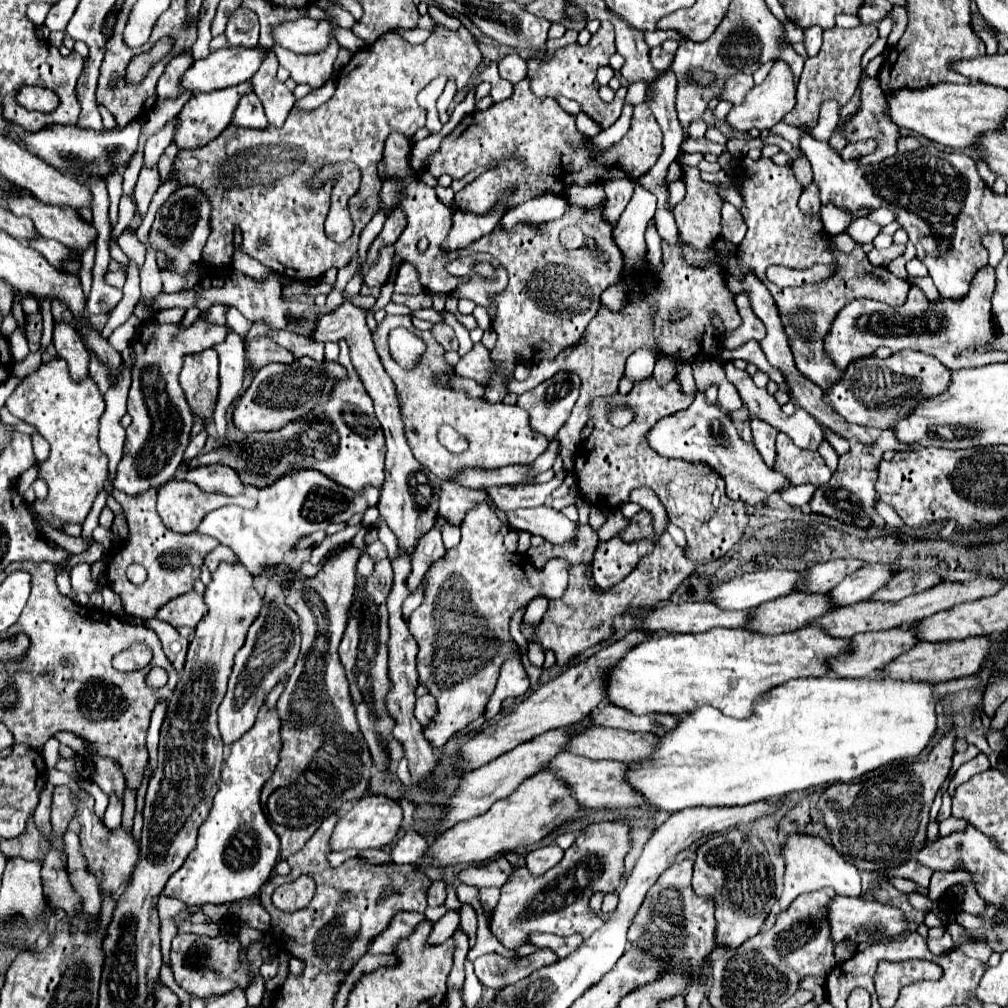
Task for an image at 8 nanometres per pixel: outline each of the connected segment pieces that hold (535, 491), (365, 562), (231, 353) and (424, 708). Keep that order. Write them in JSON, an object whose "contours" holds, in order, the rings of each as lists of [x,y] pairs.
{"contours":[[[[562,467],[559,475],[545,485],[509,485],[509,487],[491,487],[489,493],[495,499],[495,505],[503,511],[519,509],[519,507],[541,507],[551,497],[553,489],[557,489],[566,476]]],[[[364,553],[357,562],[357,574],[362,577],[370,576],[374,571],[374,561]]],[[[231,331],[225,343],[215,345],[215,349],[221,361],[221,371],[219,371],[219,401],[213,413],[213,422],[219,435],[227,439],[226,412],[241,393],[245,375],[245,343],[235,331]]],[[[427,693],[423,697],[417,699],[415,703],[415,717],[421,725],[427,725],[427,721],[431,721],[431,717],[435,715],[435,699]]]]}

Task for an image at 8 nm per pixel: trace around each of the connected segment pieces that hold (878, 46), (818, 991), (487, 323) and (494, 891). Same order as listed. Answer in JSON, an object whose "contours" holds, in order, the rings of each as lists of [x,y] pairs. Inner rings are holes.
{"contours":[[[[879,37],[879,39],[865,51],[865,55],[863,55],[863,59],[861,59],[861,67],[865,69],[865,65],[867,65],[873,57],[877,57],[879,53],[883,53],[885,47],[887,47],[887,39],[881,39],[881,37]]],[[[803,977],[801,983],[799,983],[799,987],[809,989],[819,1003],[827,1001],[827,997],[825,997],[825,979],[823,977]]],[[[476,306],[474,309],[472,315],[476,318],[478,327],[482,329],[483,331],[487,330],[491,327],[491,319],[486,311],[485,308],[482,306]]],[[[489,887],[489,889],[479,889],[479,899],[483,903],[485,911],[493,911],[497,901],[499,901],[499,889],[497,887]]]]}

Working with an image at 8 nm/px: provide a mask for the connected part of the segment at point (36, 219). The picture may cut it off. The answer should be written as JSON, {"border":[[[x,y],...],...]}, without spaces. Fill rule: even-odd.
{"border":[[[27,191],[23,193],[23,197],[9,195],[7,205],[15,215],[29,217],[35,223],[35,229],[41,237],[61,241],[77,255],[81,255],[97,243],[97,229],[85,219],[81,219],[81,215],[75,209],[43,205]]]}

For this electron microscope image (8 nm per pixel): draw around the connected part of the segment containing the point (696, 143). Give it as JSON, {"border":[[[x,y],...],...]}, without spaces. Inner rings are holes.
{"border":[[[689,137],[689,139],[682,142],[680,147],[684,153],[701,153],[703,155],[711,153],[717,156],[721,155],[726,148],[726,145],[713,143],[705,137],[699,140],[694,140]]]}

